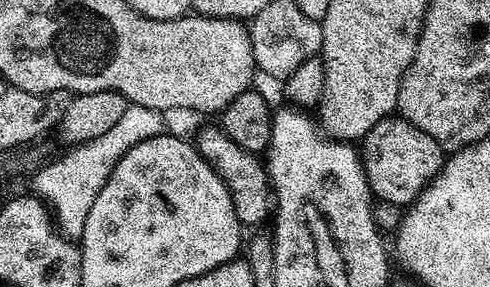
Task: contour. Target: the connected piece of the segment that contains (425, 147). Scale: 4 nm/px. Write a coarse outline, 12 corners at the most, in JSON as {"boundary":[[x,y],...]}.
{"boundary":[[391,116],[361,139],[371,195],[405,208],[444,147]]}

